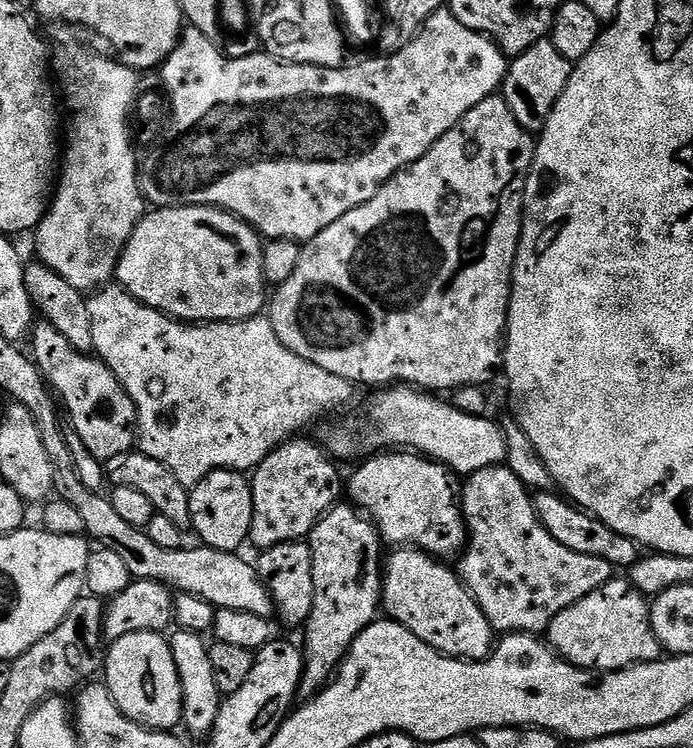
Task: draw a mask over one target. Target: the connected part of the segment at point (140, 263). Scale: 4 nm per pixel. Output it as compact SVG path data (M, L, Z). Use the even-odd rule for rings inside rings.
M210 204L160 206L152 211L140 219L120 256L115 275L119 287L147 308L156 308L181 322L250 320L265 311L264 244L256 229L234 213Z

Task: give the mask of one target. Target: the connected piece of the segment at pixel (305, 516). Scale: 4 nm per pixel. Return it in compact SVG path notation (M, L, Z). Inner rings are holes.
M292 438L287 442L278 445L274 448L268 457L264 459L256 467L256 469L251 473L250 483L252 485L252 497L254 498L254 514L252 515L252 525L250 526L250 534L248 535L251 547L256 547L256 550L263 550L265 548L273 548L279 544L295 544L297 542L303 541L305 538L311 534L314 530L314 526L319 520L321 520L327 512L336 507L338 501L342 496L342 476L340 480L340 472L336 467L338 467L337 461L333 459L331 455L323 447L320 448L312 440L300 440L301 438Z

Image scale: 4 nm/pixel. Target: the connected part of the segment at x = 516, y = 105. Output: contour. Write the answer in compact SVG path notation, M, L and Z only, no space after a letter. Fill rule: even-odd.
M551 39L540 40L530 50L515 57L502 85L502 95L518 122L527 132L538 134L546 126L554 105L561 97L572 73L573 63L562 57Z

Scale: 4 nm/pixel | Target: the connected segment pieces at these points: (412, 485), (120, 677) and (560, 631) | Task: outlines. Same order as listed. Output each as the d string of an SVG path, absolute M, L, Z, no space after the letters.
M384 450L379 454L381 456L369 455L363 461L365 464L349 480L347 477L347 499L376 525L385 545L411 546L436 558L459 557L468 542L468 527L464 521L464 510L460 507L462 492L457 477L440 461L430 460L411 450Z
M135 632L111 641L106 648L102 680L126 718L160 732L181 723L182 682L178 680L178 666L174 666L172 645L161 633Z
M613 578L594 594L586 594L574 606L566 606L550 623L547 643L557 657L576 668L617 672L631 664L649 664L662 656L660 639L652 629L649 601L626 578Z

